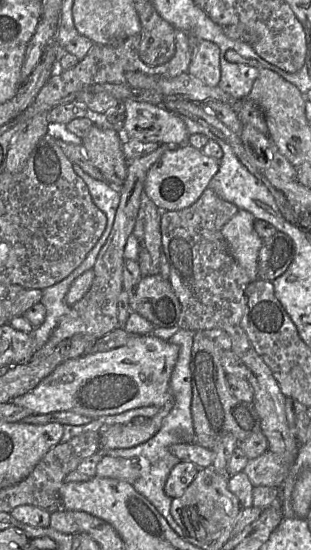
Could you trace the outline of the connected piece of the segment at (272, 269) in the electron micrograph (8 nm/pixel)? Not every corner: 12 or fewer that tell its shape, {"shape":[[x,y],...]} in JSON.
{"shape":[[277,231],[264,239],[258,277],[274,281],[295,257],[293,240]]}

